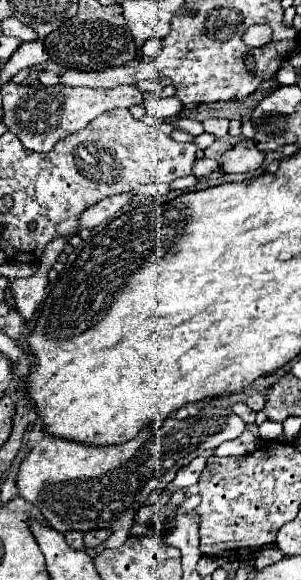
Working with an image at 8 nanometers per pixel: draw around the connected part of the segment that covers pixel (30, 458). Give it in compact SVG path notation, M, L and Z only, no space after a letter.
M230 414L214 420L168 418L158 430L146 426L136 438L110 448L94 448L44 436L18 468L18 496L38 506L56 532L110 528L112 536L102 546L118 548L130 536L130 526L138 512L136 508L144 506L146 498L154 490L172 482L176 472L188 466L196 454L214 450L222 442L238 438L244 430L246 424L242 418Z

